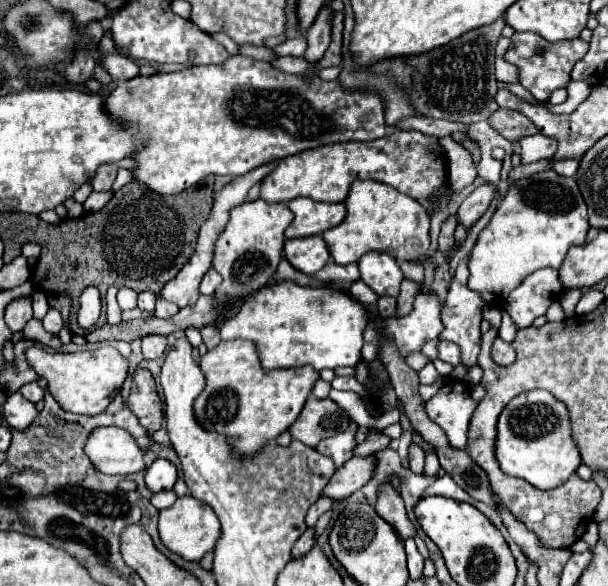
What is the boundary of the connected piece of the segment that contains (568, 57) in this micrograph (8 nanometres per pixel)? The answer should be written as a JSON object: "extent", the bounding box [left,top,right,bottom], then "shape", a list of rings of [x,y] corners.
{"extent":[504,32,588,102],"shape":[[[516,32],[512,36],[512,44],[504,56],[510,64],[518,66],[520,70],[520,84],[540,102],[546,102],[550,94],[558,88],[568,88],[570,84],[570,72],[572,66],[588,52],[588,42],[584,40],[572,40],[572,42],[560,42],[560,44],[550,44],[538,34],[532,32]]]}

